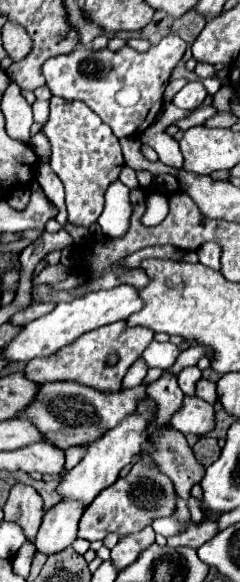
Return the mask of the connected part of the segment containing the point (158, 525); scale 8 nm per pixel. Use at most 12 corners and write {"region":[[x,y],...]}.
{"region":[[156,518],[156,534],[170,538],[182,530],[178,518]]}

